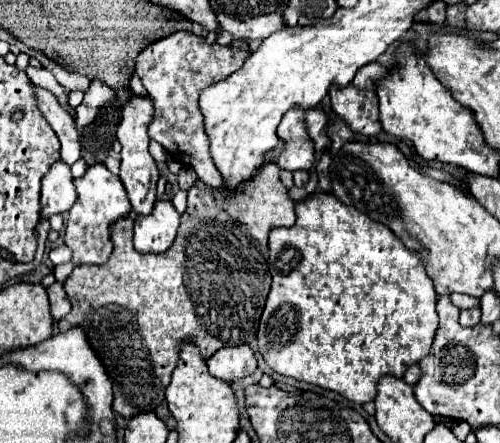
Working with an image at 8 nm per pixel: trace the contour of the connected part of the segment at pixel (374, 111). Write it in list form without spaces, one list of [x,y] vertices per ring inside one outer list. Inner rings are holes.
[[[355,86],[331,88],[331,110],[357,134],[377,136],[381,132],[379,124],[379,104],[375,90],[359,90]]]

